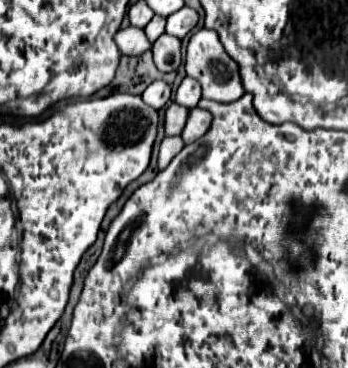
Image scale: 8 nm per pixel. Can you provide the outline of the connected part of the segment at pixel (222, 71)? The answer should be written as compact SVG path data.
M199 29L197 33L191 35L189 45L187 45L185 71L187 71L187 77L191 77L191 79L201 83L205 99L219 101L219 103L231 103L231 101L239 99L245 93L245 89L241 85L237 63L225 53L217 33L211 31L211 29Z

